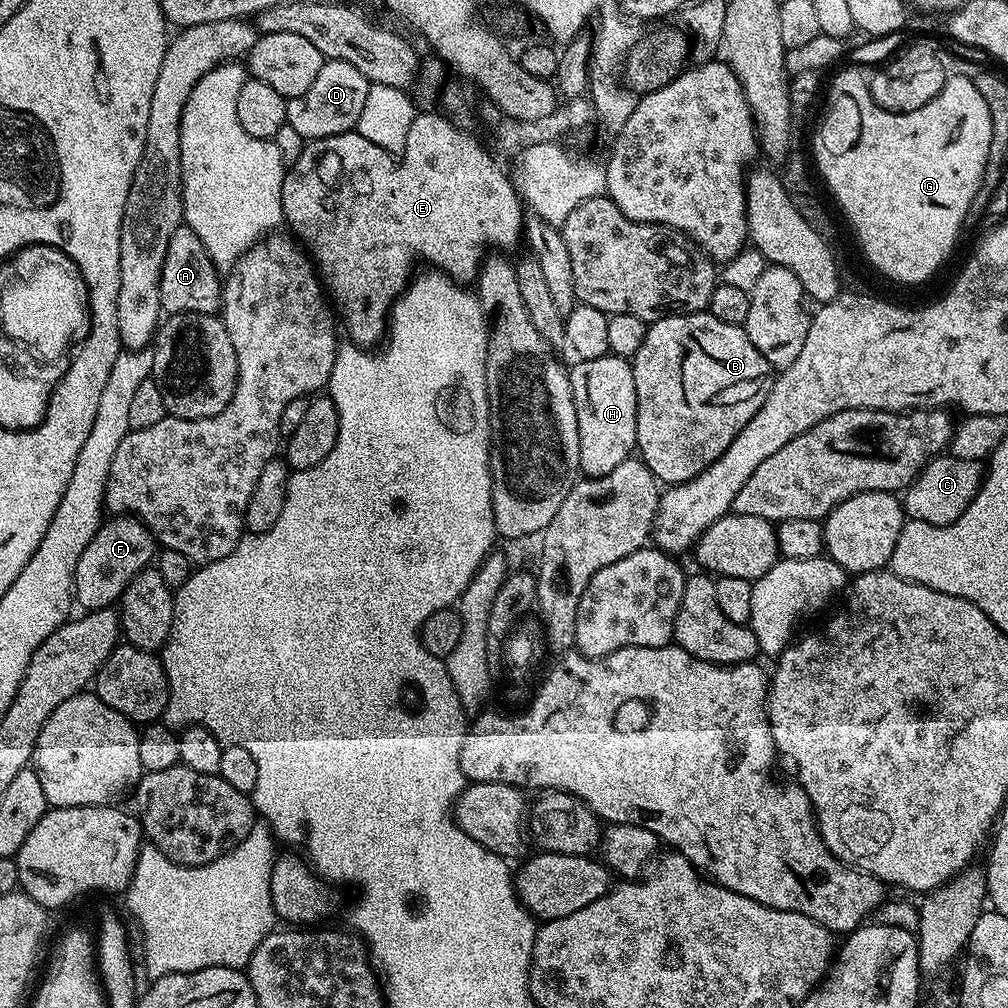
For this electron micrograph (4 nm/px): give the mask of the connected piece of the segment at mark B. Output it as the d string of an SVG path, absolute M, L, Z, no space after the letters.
M706 310L691 312L685 316L664 316L661 320L651 321L648 324L646 338L642 342L642 346L638 346L636 355L631 357L630 363L634 374L636 401L638 402L636 452L639 459L643 460L645 466L651 470L652 475L664 486L690 482L698 474L702 474L702 470L706 470L715 460L722 458L722 454L726 454L726 446L730 446L730 442L734 442L734 438L738 438L738 430L742 430L742 426L746 426L746 422L750 422L750 418L754 418L754 414L758 414L762 402L766 402L766 398L772 392L773 377L768 376L770 366L766 362L766 358L762 358L762 354L758 354L754 342L750 342L743 327L730 322L718 322L718 318L714 318Z

